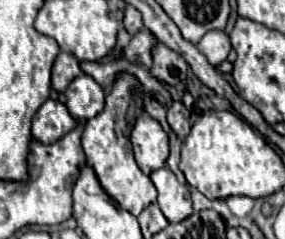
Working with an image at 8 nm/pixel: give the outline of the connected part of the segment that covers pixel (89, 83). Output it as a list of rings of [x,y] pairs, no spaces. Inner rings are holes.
[[[79,75],[75,77],[67,91],[65,91],[65,97],[67,97],[67,109],[69,113],[79,119],[79,121],[89,121],[93,119],[97,113],[101,113],[103,109],[103,101],[105,101],[105,95],[103,95],[103,89],[99,87],[99,83],[89,77],[89,75]]]

